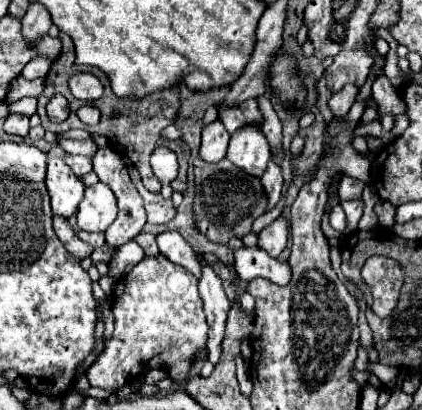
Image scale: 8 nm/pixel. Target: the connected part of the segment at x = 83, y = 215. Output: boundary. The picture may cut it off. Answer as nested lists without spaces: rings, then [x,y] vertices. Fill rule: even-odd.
[[[103,183],[91,185],[85,189],[85,197],[79,203],[77,225],[83,231],[103,233],[117,217],[117,203],[111,189]]]

